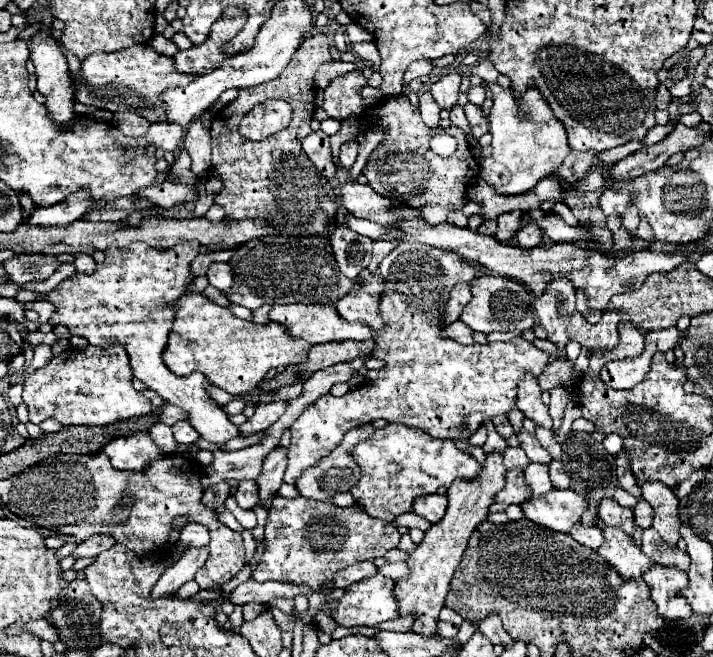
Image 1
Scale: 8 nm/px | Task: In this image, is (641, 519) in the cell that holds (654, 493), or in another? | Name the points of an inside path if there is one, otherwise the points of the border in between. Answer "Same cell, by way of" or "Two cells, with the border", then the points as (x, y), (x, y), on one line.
Two cells, with the border (641, 497), (644, 498), (644, 500), (647, 500), (652, 505), (654, 511), (652, 527)

